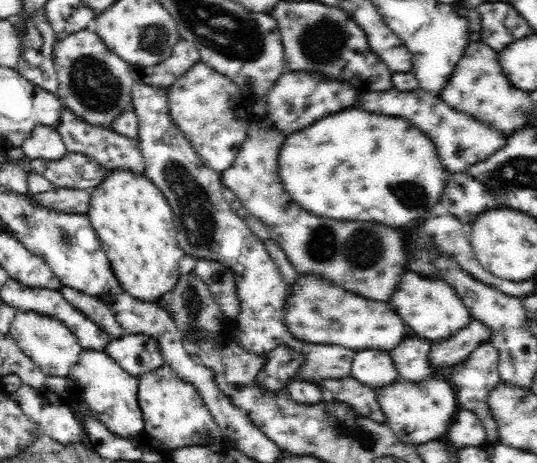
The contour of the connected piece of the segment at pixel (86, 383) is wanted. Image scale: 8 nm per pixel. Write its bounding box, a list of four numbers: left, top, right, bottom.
[66,349,144,438]

